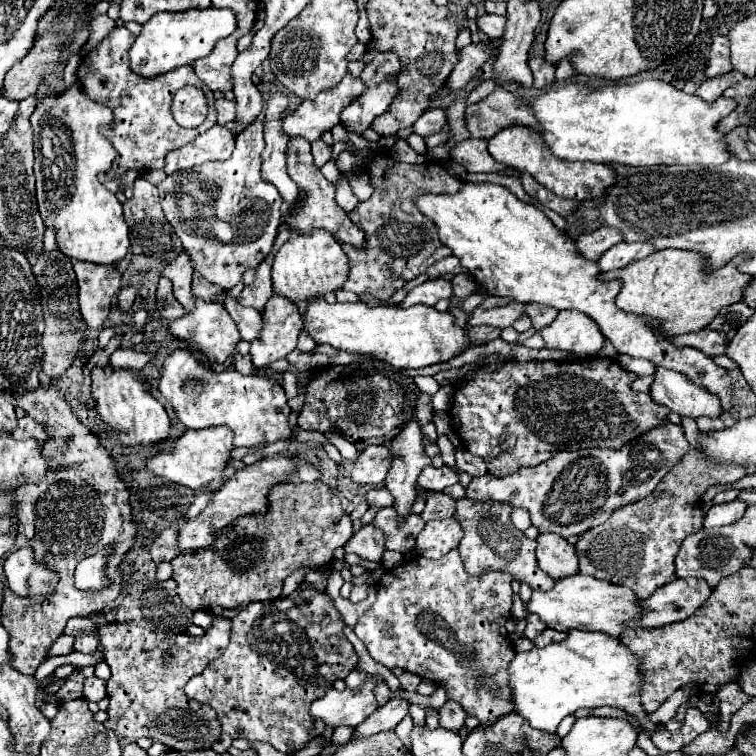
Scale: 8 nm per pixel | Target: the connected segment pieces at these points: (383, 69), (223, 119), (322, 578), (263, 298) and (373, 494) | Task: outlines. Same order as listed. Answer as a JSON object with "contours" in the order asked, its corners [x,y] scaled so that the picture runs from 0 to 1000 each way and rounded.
{"contours":[[[[509,67],[509,70],[499,70],[496,78],[480,91],[478,104],[483,107],[485,115],[493,115],[499,110],[504,110],[509,102],[515,99],[525,99],[530,91],[530,81],[525,75],[522,67]]],[[[287,131],[284,147],[287,147],[287,165],[300,165],[303,160],[311,160],[311,134]]],[[[411,755],[411,758],[406,758],[403,769],[411,771],[419,782],[427,782],[430,771],[433,771],[433,763],[435,763],[435,755]]],[[[361,337],[351,340],[351,345],[345,345],[345,351],[340,353],[340,366],[337,374],[324,380],[319,385],[319,390],[313,393],[313,398],[319,398],[321,406],[335,406],[343,414],[348,414],[351,401],[358,396],[361,390],[361,380],[358,380],[358,366],[356,366],[356,356],[361,348]]],[[[496,644],[485,652],[485,663],[488,663],[488,673],[483,676],[483,681],[478,684],[480,692],[491,692],[499,681],[501,673],[507,671],[517,671],[520,668],[520,655],[509,647],[509,644]]]]}

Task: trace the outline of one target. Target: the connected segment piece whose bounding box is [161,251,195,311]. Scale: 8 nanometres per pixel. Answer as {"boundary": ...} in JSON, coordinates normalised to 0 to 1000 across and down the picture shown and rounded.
{"boundary":[[[245,332],[237,335],[237,340],[231,340],[229,345],[224,345],[218,351],[218,356],[213,358],[216,366],[226,369],[229,374],[229,388],[234,393],[234,398],[250,411],[255,409],[255,398],[258,393],[253,390],[253,364],[255,364],[255,351],[250,345],[250,337]]]}

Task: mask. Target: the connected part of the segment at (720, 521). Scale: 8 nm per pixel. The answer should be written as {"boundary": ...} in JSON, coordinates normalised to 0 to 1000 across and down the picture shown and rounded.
{"boundary":[[[967,663],[967,665],[956,665],[956,668],[943,668],[935,676],[933,684],[933,700],[943,700],[943,697],[954,697],[954,694],[967,694],[975,687],[980,687],[980,679],[985,679],[985,665],[983,663]]]}

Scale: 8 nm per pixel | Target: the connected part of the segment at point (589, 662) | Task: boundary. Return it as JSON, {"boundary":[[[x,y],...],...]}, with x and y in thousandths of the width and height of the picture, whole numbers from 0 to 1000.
{"boundary":[[[755,832],[750,845],[729,851],[726,856],[705,856],[702,861],[684,864],[673,877],[676,933],[702,962],[734,970],[737,959],[771,935],[808,933],[840,946],[851,964],[866,967],[866,959],[853,948],[845,927],[845,885],[843,872],[821,853],[819,845],[800,837]]]}

